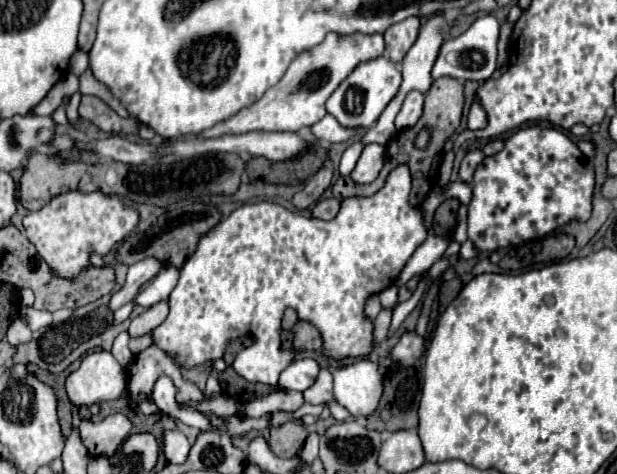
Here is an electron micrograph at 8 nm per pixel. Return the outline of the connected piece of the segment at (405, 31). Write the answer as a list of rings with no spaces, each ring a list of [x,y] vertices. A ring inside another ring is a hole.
[[[406,18],[398,24],[392,24],[386,32],[384,32],[384,40],[386,40],[386,56],[398,64],[404,60],[404,56],[408,54],[408,50],[412,48],[412,44],[418,38],[418,30],[420,30],[420,20],[418,18]]]

